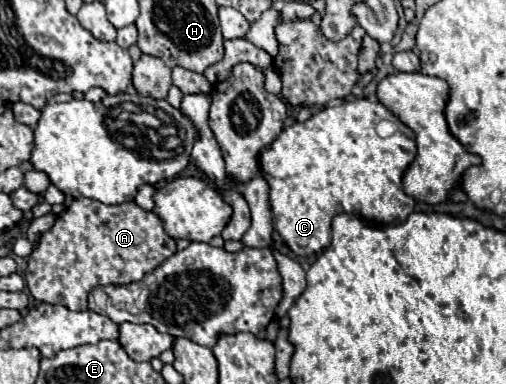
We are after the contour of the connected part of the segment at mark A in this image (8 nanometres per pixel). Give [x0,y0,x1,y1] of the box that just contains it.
[24,198,176,310]

